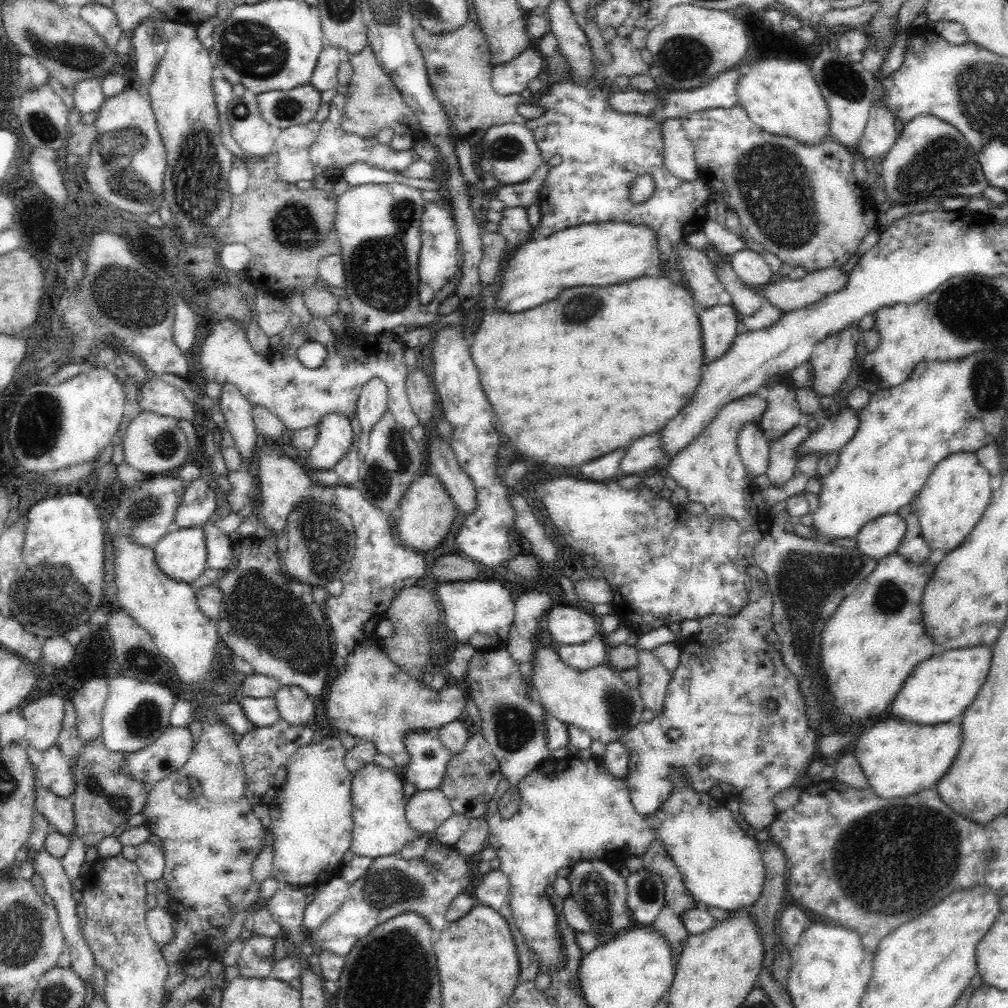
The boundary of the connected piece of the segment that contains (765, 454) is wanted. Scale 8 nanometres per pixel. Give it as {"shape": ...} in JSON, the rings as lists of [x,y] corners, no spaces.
{"shape":[[[748,422],[738,432],[738,454],[752,476],[760,476],[767,472],[769,465],[769,442],[764,437],[759,424]]]}

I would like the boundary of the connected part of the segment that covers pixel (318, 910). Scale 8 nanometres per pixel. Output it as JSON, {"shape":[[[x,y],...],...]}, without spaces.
{"shape":[[[340,875],[321,885],[315,898],[304,908],[302,925],[312,931],[317,929],[348,898],[349,884]]]}

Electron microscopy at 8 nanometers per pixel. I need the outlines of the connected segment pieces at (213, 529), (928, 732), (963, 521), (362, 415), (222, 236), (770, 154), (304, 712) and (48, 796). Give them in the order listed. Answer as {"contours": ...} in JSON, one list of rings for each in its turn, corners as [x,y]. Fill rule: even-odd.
{"contours":[[[[212,520],[201,525],[204,529],[204,541],[206,541],[207,568],[228,571],[235,564],[232,552],[232,543],[229,535],[224,535],[218,525]]],[[[958,719],[935,725],[888,720],[864,730],[858,744],[852,746],[852,753],[862,765],[874,794],[894,798],[934,788],[956,760],[960,746],[962,725]]],[[[956,452],[940,461],[928,476],[914,501],[918,507],[921,533],[931,550],[950,553],[962,544],[970,530],[978,524],[992,496],[988,483],[990,473],[980,466],[974,452]]],[[[370,378],[364,384],[358,402],[356,402],[356,416],[365,436],[372,432],[374,424],[384,416],[386,409],[386,383],[381,378]]],[[[276,151],[264,157],[244,156],[245,165],[249,172],[247,189],[231,204],[230,216],[226,218],[214,236],[218,245],[240,243],[246,246],[253,258],[249,262],[246,276],[248,281],[270,296],[283,300],[292,290],[302,294],[304,304],[314,317],[324,317],[332,331],[343,332],[345,315],[338,308],[338,297],[316,284],[319,280],[317,266],[319,262],[341,252],[340,239],[336,233],[336,195],[333,192],[324,191],[315,187],[300,189],[295,183],[284,182],[277,173],[278,156]]],[[[734,107],[708,108],[680,118],[688,141],[694,147],[699,178],[715,194],[720,193],[729,209],[740,217],[741,234],[776,254],[785,267],[799,266],[806,272],[846,264],[868,232],[880,232],[883,219],[877,219],[879,205],[854,177],[853,152],[832,138],[820,145],[804,145],[796,139],[777,136],[754,125],[747,111]]],[[[281,686],[275,696],[280,718],[295,725],[304,725],[315,714],[314,700],[299,686]]],[[[36,780],[36,800],[34,808],[46,817],[52,828],[64,836],[74,836],[76,819],[74,819],[73,802],[70,798],[56,796],[53,792],[45,790]]]]}

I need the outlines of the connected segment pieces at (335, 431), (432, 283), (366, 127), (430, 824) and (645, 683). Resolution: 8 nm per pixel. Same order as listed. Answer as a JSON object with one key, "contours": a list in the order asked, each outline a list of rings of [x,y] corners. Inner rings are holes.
{"contours":[[[[332,412],[326,414],[315,426],[315,444],[306,453],[304,463],[314,470],[334,469],[336,462],[352,446],[354,432],[350,425],[350,418]]],[[[427,202],[421,219],[419,268],[419,299],[426,306],[435,294],[456,274],[460,265],[457,225],[448,203]]],[[[366,46],[358,54],[348,52],[348,58],[353,66],[354,75],[348,84],[347,102],[341,119],[342,129],[364,138],[376,137],[382,130],[391,129],[394,134],[413,136],[417,140],[423,139],[422,134],[425,134],[425,132],[421,132],[418,117],[402,101],[402,95],[398,93],[398,89],[392,83],[392,79],[378,66],[371,47]]],[[[440,788],[417,790],[406,802],[406,820],[421,833],[435,832],[454,813],[450,800]]],[[[653,652],[638,653],[638,674],[640,682],[637,689],[646,710],[658,716],[664,710],[668,682],[672,678],[669,671]]]]}

